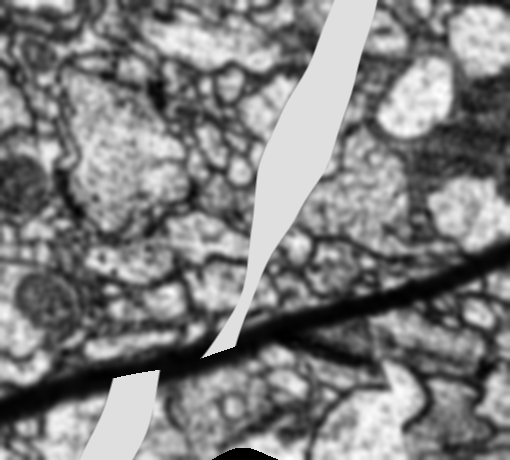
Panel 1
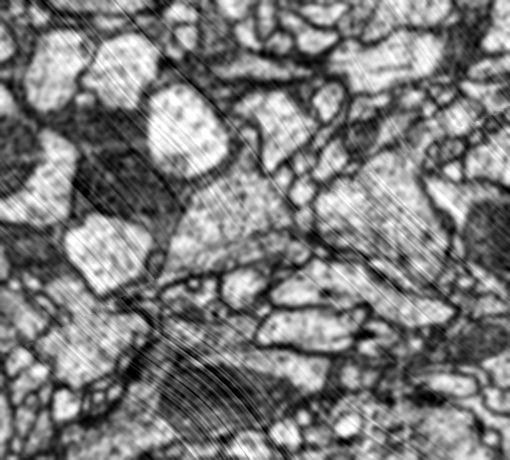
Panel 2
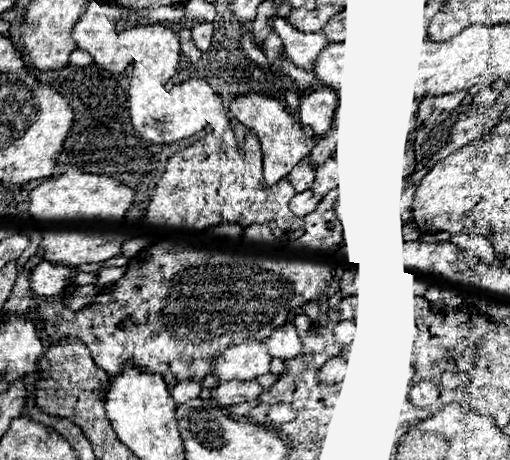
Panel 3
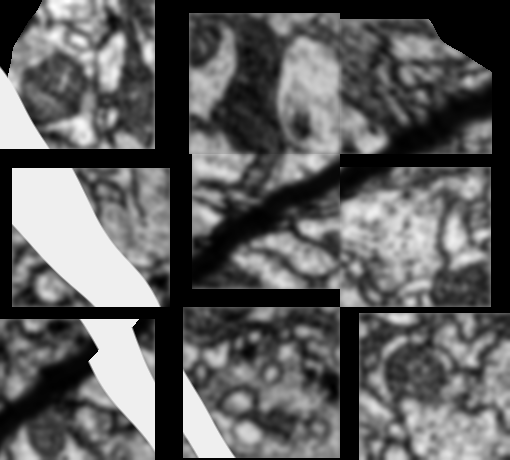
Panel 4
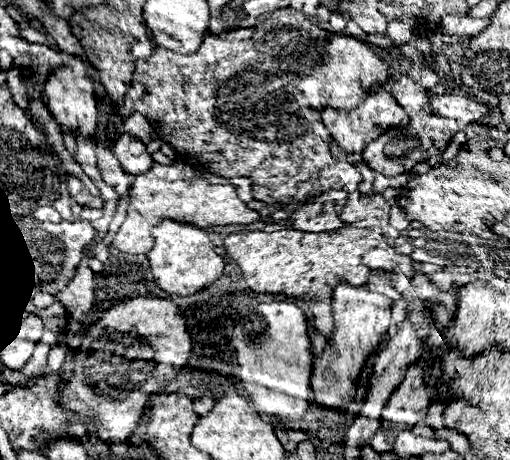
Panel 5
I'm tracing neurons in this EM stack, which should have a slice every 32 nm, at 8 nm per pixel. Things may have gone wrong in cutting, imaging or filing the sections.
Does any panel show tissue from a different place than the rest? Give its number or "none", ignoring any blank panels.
none

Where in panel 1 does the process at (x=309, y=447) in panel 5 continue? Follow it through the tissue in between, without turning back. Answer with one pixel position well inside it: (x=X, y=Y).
(x=422, y=5)

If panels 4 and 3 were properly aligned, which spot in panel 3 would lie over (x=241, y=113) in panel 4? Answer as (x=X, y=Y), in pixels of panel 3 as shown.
(x=92, y=149)

